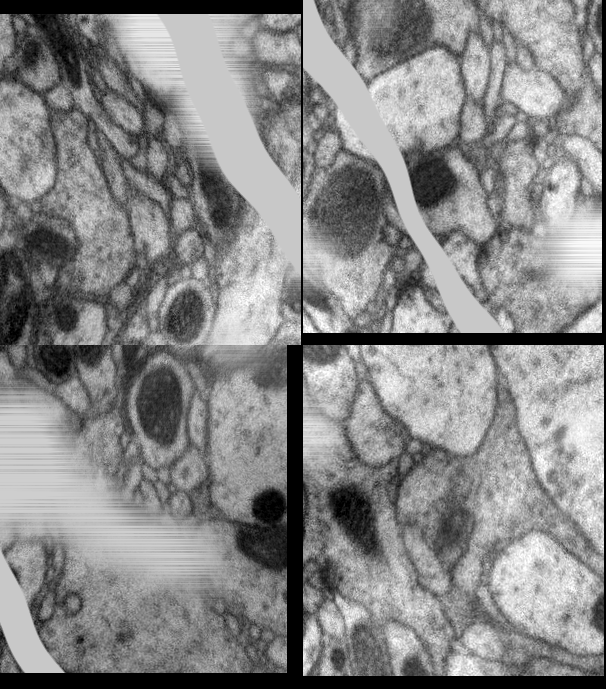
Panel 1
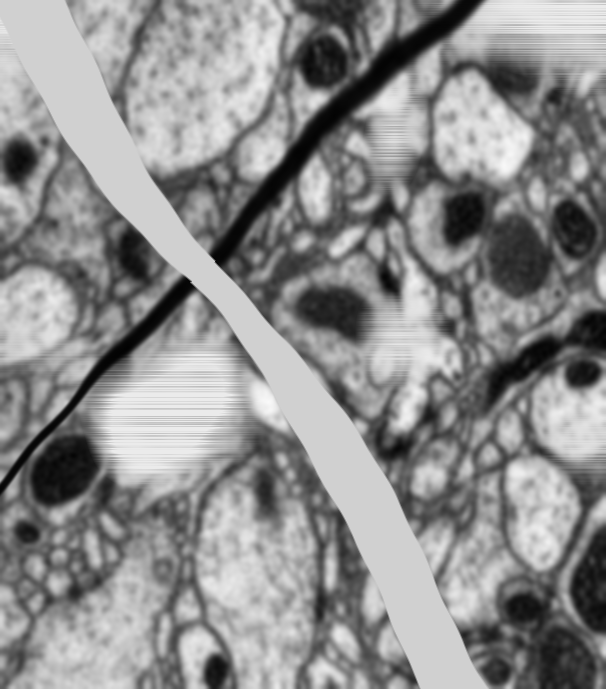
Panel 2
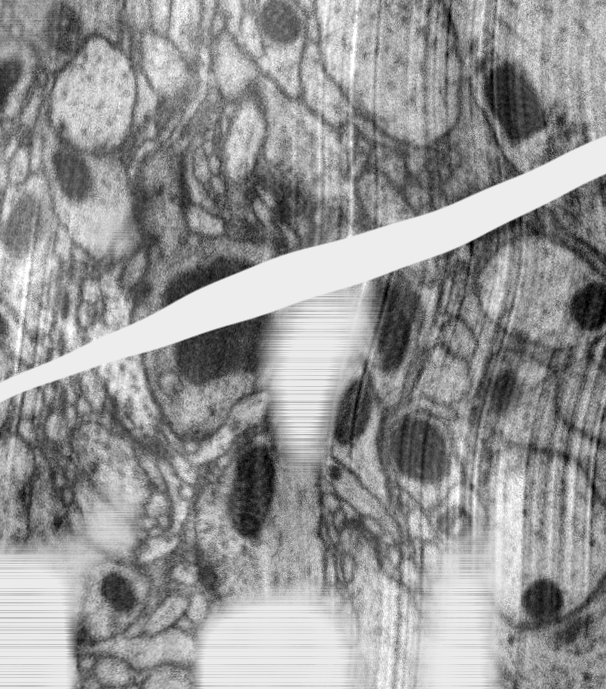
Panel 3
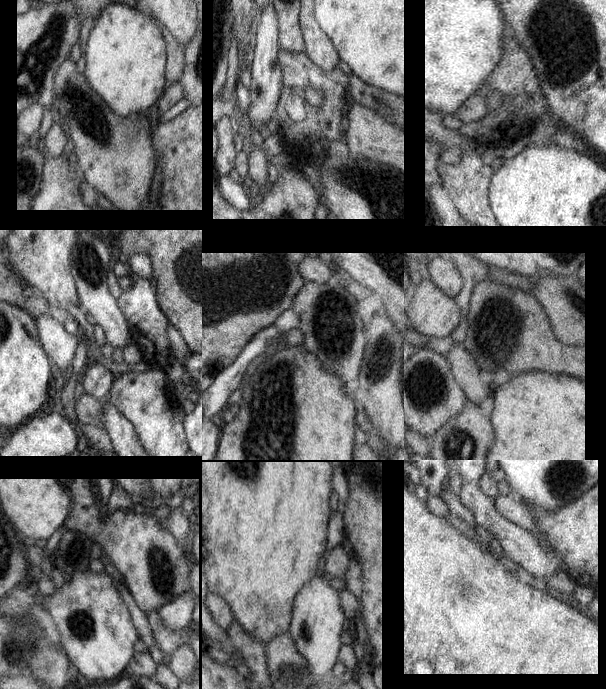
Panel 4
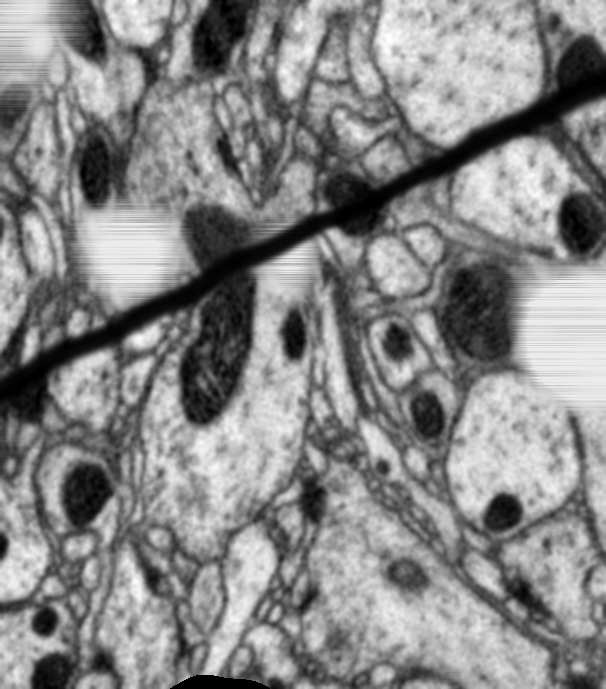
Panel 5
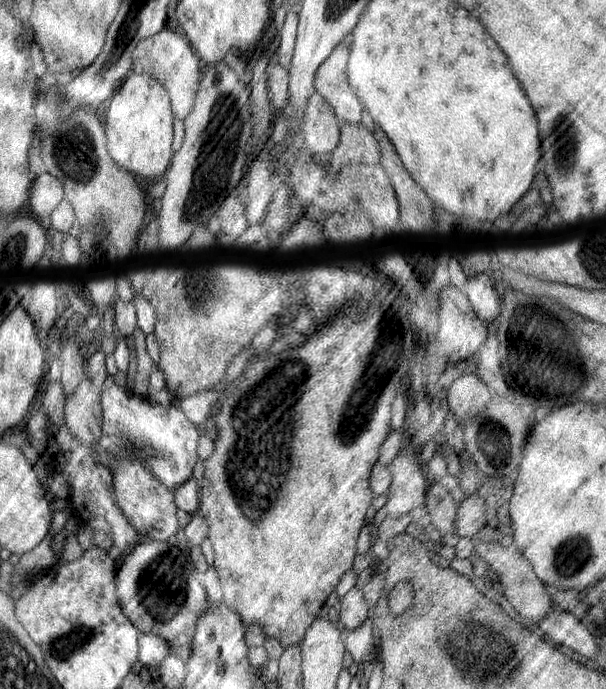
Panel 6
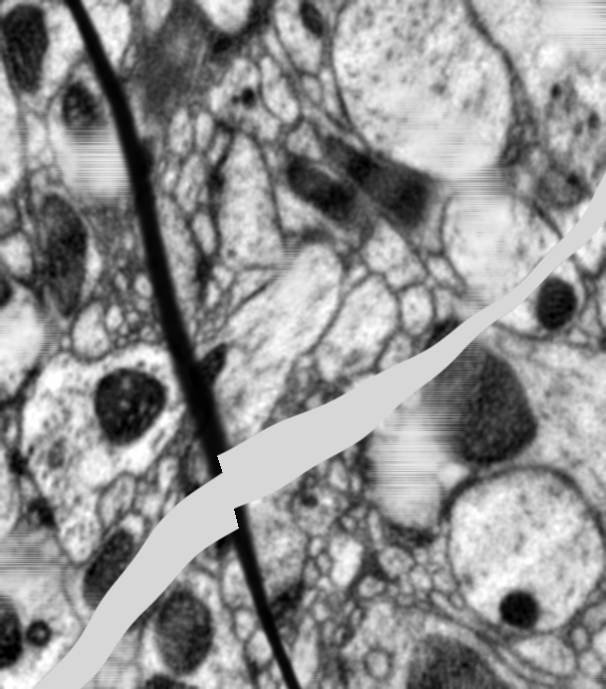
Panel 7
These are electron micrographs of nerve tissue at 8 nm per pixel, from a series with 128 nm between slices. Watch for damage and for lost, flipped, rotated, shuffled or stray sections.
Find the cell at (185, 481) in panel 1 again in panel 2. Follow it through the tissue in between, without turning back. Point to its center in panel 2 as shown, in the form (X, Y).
(18, 522)

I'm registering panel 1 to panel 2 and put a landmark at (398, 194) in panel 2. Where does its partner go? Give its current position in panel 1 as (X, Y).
(482, 167)

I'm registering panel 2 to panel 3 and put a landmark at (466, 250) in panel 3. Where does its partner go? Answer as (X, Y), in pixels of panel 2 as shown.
(107, 283)

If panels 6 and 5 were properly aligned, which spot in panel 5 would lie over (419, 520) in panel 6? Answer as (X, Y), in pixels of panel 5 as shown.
(360, 458)

